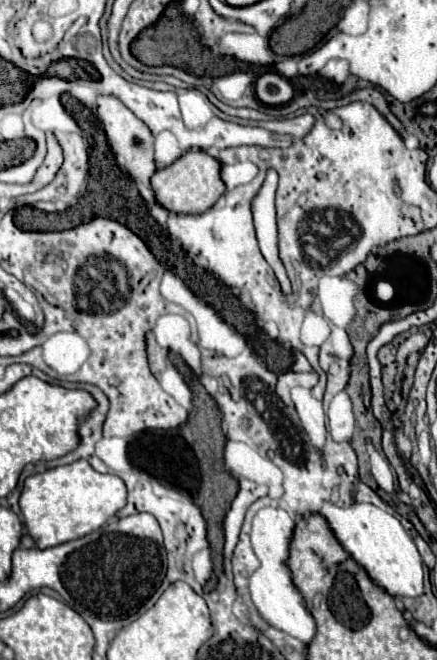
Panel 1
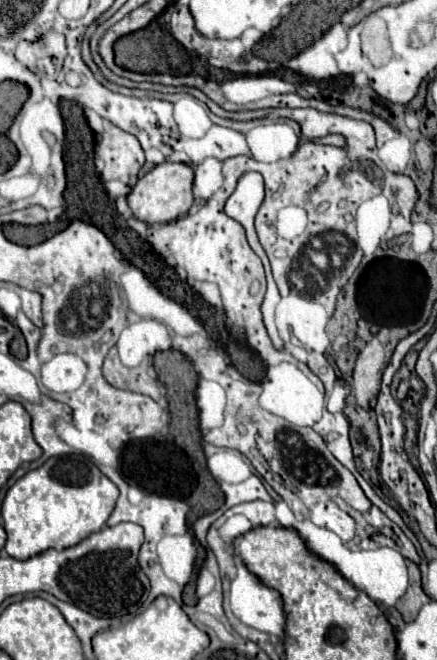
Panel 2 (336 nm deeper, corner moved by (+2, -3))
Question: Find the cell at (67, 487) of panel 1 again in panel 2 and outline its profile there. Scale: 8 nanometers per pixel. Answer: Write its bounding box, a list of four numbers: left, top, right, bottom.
[1,454,119,560]

